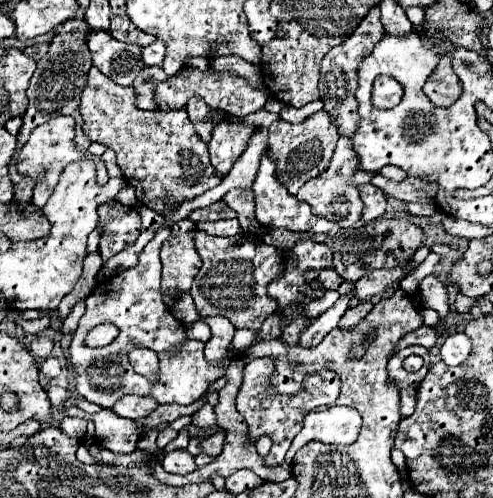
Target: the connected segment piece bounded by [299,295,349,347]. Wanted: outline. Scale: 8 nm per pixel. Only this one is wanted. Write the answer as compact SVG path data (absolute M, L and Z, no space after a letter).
M343 295L337 299L337 303L333 307L329 307L323 315L319 315L303 333L301 333L301 339L299 339L299 345L301 347L315 347L321 343L321 339L337 327L339 319L343 317L345 309L349 307L349 297Z

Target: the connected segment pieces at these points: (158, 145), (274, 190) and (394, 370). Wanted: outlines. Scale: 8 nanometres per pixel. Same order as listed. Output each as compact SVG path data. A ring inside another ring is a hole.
M91 67L87 87L81 95L81 115L85 135L117 153L117 163L127 183L135 187L139 203L155 213L165 211L173 201L195 199L221 183L221 177L213 175L207 145L197 135L185 109L141 111L135 107L133 87L121 87L97 67Z
M267 153L261 159L261 169L253 183L253 195L255 195L255 219L267 229L287 229L295 233L325 233L327 237L333 237L339 229L337 223L315 217L307 203L299 201L297 197L289 195L289 191L285 191L285 187L275 177L275 161Z
M413 345L413 347L405 347L401 349L399 353L395 353L391 359L389 359L389 365L387 365L387 373L389 373L389 381L393 385L399 387L399 405L401 405L401 417L409 417L413 411L415 411L415 397L417 397L417 387L419 383L423 381L425 373L429 369L429 351L425 347L419 347L419 345ZM409 355L421 355L425 359L425 365L415 371L415 373L409 373L403 369L403 359L409 357Z

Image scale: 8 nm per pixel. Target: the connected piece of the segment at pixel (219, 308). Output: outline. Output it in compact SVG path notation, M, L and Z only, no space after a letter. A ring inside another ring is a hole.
M197 231L195 245L203 261L189 291L193 295L197 313L201 317L227 317L237 329L259 329L265 317L277 311L277 303L273 303L267 293L267 285L285 269L277 249L261 243L253 235L213 237L205 231Z

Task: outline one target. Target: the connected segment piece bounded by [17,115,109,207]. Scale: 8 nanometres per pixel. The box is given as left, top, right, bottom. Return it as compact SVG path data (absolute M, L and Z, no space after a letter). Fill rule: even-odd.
M69 115L53 117L51 121L39 125L39 127L31 133L31 137L29 137L29 141L23 145L23 149L19 151L19 155L17 155L17 171L19 171L21 175L31 177L31 179L35 181L35 187L33 187L33 205L45 207L45 203L47 203L49 195L53 193L53 189L55 189L55 185L57 185L57 181L59 181L59 175L61 175L61 171L65 169L65 165L71 163L71 161L77 161L77 159L81 159L81 157L89 157L91 161L95 161L95 165L97 165L97 180L99 180L99 183L105 183L105 181L109 179L107 169L105 169L101 157L87 155L87 153L81 155L81 153L77 151L77 147L75 147L73 137L75 137L75 119L69 117Z

